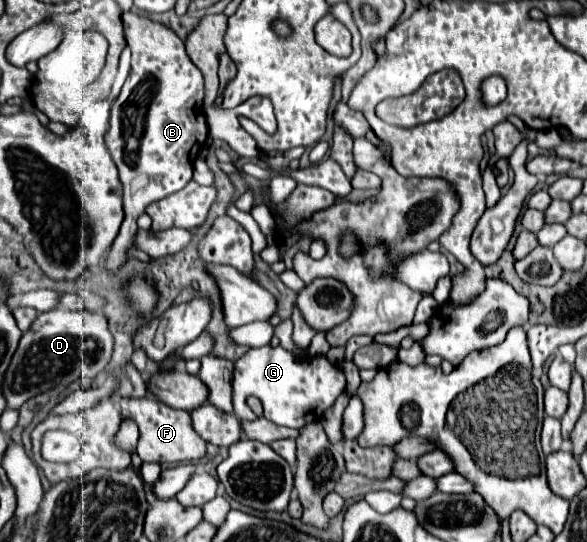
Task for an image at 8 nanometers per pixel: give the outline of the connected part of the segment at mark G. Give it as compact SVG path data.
M282 346L272 348L250 348L236 364L234 364L234 414L240 420L256 420L258 416L246 404L248 396L256 396L262 402L264 418L286 428L304 428L310 422L322 418L322 414L334 404L334 400L346 390L346 378L340 366L332 364L326 356L306 356L296 358Z

